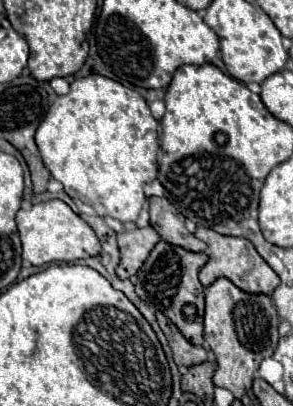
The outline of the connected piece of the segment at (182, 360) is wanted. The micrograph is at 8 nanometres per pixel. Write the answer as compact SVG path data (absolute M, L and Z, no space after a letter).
M157 313L157 323L161 327L161 331L165 333L171 349L173 349L173 359L177 365L185 365L185 367L193 367L193 365L199 365L199 363L205 363L207 361L207 351L203 347L197 347L197 345L191 345L183 335L181 331L171 323L171 319L167 319L165 315Z

